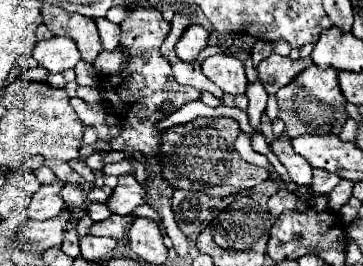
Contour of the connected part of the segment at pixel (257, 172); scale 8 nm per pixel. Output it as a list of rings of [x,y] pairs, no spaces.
[[[198,117],[186,125],[174,125],[162,135],[162,173],[174,189],[204,191],[208,197],[228,197],[266,181],[270,173],[246,163],[234,149],[238,121],[230,117]]]

